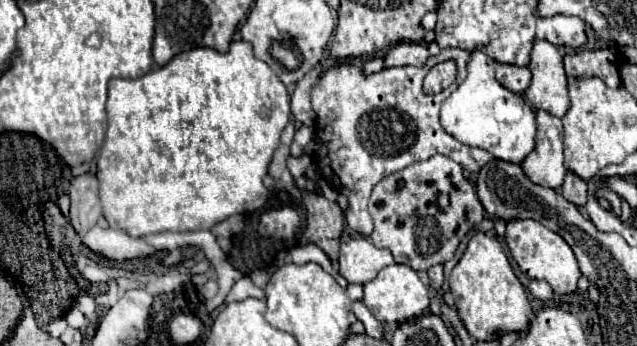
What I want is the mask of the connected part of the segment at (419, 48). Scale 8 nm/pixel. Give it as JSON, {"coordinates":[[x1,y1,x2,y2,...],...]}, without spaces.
{"coordinates":[[402,41,390,47,390,51,384,57,386,67,404,67,414,65,420,67,430,57,426,43,414,43,414,41]]}

